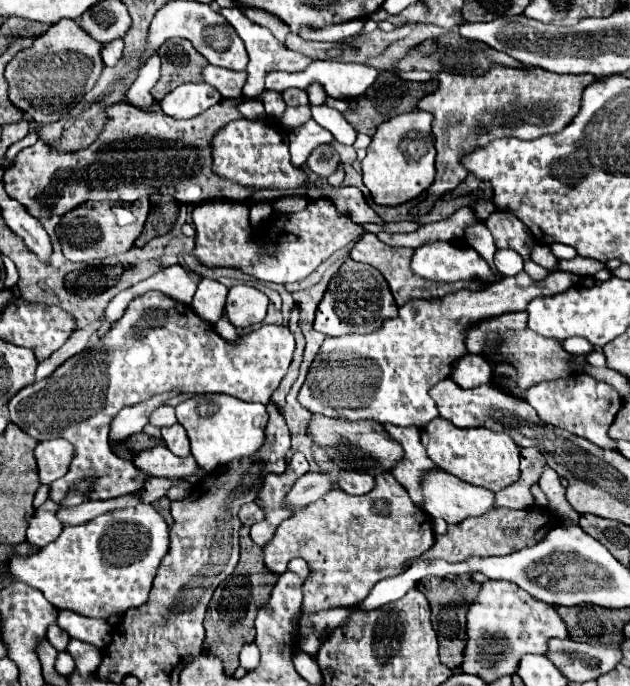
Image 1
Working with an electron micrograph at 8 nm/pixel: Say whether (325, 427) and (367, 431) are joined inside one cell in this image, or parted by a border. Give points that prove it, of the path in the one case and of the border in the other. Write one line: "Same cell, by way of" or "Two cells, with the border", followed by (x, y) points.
Same cell, by way of (346, 427)

